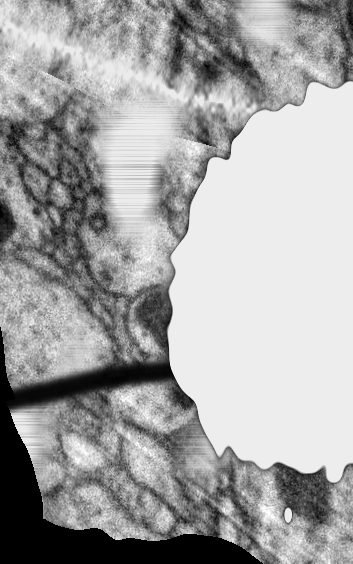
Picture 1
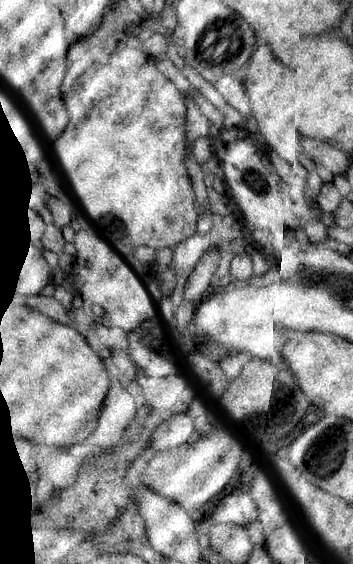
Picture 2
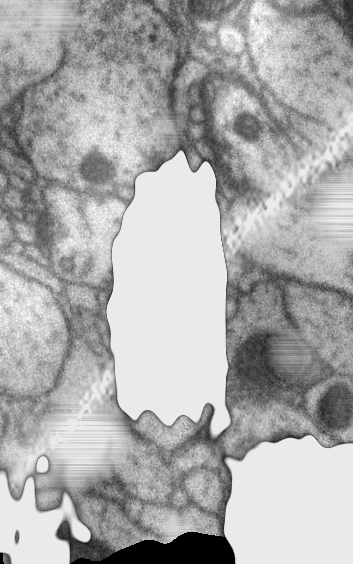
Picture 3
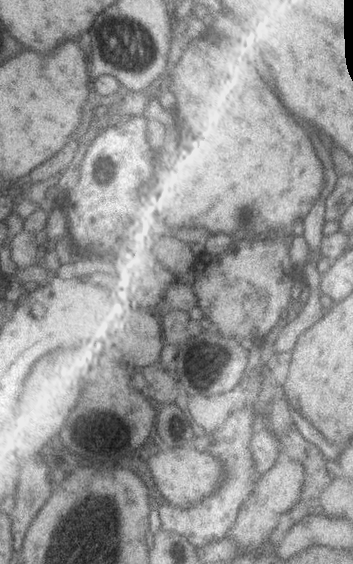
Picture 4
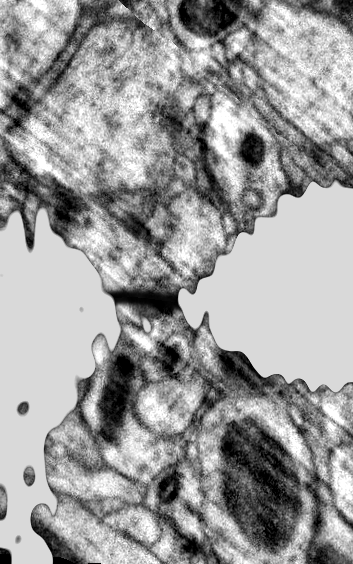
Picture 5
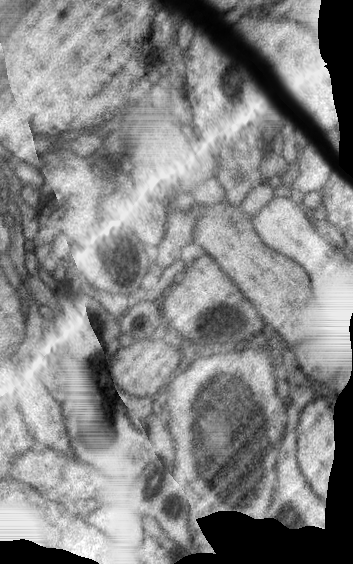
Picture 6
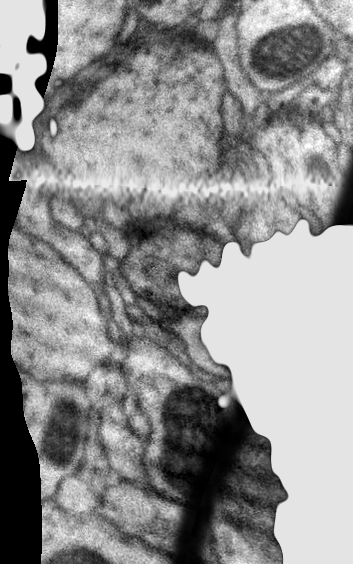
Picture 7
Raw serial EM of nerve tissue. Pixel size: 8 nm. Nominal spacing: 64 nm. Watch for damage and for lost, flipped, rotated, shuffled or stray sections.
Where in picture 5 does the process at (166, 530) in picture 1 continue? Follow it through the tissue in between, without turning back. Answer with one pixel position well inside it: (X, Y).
(137, 522)

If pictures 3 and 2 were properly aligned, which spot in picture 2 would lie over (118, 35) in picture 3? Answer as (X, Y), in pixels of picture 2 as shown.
(118, 99)

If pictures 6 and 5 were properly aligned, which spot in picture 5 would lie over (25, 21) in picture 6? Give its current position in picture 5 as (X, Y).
(54, 83)

